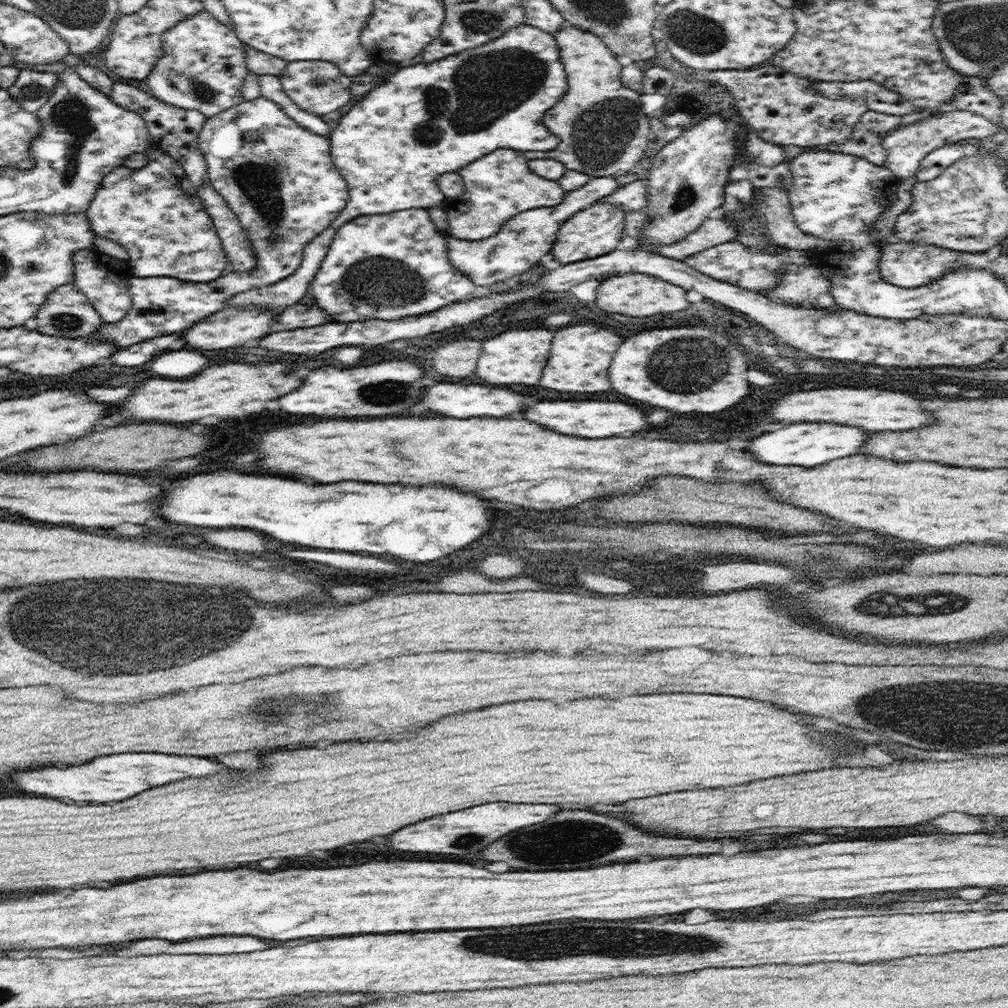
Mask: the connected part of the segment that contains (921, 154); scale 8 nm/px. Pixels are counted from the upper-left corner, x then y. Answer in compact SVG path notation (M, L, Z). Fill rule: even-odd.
M948 109L940 115L924 118L914 123L898 126L882 138L882 145L886 149L886 160L883 164L891 170L898 182L912 178L918 172L920 161L930 152L946 144L955 144L957 141L979 141L988 136L994 136L1001 129L1002 124L994 123L988 118L974 112L958 109Z

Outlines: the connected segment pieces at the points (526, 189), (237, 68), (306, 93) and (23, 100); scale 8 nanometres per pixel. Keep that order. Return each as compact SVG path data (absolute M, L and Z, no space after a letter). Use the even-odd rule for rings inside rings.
M510 148L496 149L470 164L464 164L459 173L464 180L464 192L453 200L447 199L444 212L449 222L447 232L462 240L488 238L516 213L538 207L555 207L566 195L559 181L532 172L524 151Z
M201 10L168 28L160 36L162 56L145 78L151 94L178 108L202 112L205 119L245 100L241 88L248 76L245 46L232 28Z
M325 60L288 62L279 75L282 88L301 110L322 117L338 111L351 100L351 77L346 76L335 64Z
M19 70L16 82L8 88L9 95L27 112L38 112L56 89L56 79L58 74Z

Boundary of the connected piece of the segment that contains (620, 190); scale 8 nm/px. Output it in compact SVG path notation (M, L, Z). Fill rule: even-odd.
M636 180L619 186L612 194L598 199L598 203L606 202L622 208L626 213L646 211L648 208L648 188L645 180Z

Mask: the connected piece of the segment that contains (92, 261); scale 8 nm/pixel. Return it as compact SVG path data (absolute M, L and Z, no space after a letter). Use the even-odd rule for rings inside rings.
M80 250L72 252L74 262L74 284L92 303L104 323L117 323L131 309L133 300L128 290L128 280L132 278L132 267L129 261L120 260L101 251Z

